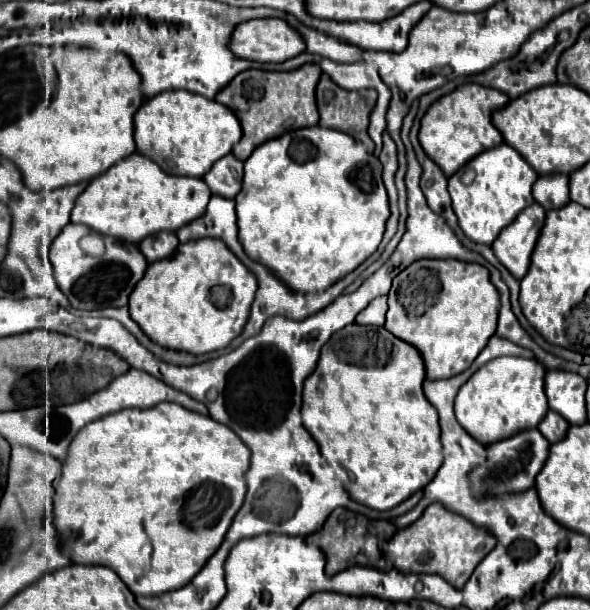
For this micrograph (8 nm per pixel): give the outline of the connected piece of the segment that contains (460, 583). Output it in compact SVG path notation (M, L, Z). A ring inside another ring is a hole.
M432 503L416 523L400 529L390 541L382 545L382 549L392 559L398 571L438 573L456 589L460 589L466 585L476 565L490 553L494 545L496 537L488 529L476 527L472 521L446 509L442 503Z

